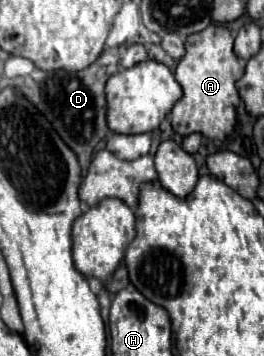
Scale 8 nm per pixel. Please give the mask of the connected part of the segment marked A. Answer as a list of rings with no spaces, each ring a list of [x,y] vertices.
[[[209,24],[203,32],[195,32],[185,40],[185,56],[175,68],[175,80],[183,88],[183,98],[171,110],[173,130],[181,136],[201,132],[205,138],[223,140],[233,132],[237,122],[237,106],[241,104],[235,80],[243,74],[245,62],[233,52],[233,36],[223,24]]]

